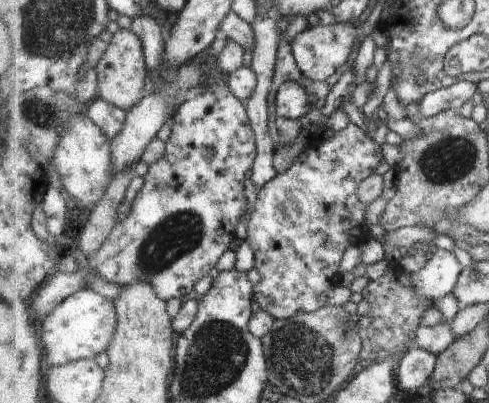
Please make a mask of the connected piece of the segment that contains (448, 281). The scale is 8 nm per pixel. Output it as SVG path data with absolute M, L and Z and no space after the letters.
M434 249L433 258L426 266L420 272L411 274L417 292L432 301L452 295L464 270L455 252Z

